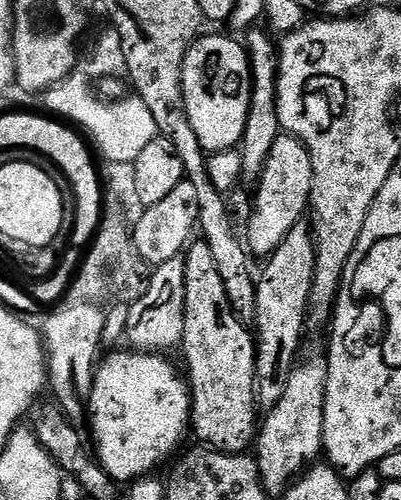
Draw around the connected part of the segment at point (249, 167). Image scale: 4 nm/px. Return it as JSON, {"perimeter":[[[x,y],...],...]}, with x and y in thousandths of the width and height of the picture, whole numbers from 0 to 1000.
{"perimeter":[[[633,56],[618,62],[616,98],[621,104],[621,138],[631,144],[631,198],[616,232],[616,256],[603,272],[596,298],[606,336],[601,346],[608,362],[623,368],[638,366],[651,352],[651,340],[661,332],[666,312],[686,288],[696,266],[691,240],[691,110],[696,106],[686,84],[678,84],[651,56]]]}

